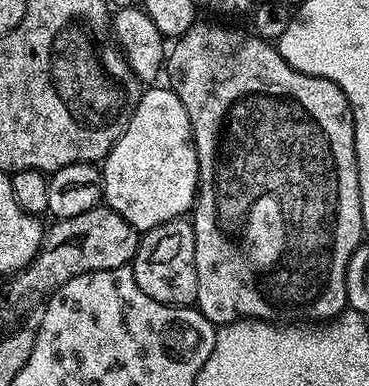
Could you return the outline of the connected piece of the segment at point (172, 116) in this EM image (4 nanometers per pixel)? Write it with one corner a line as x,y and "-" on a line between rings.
158,86
143,91
124,134
100,164
105,207
123,216
139,233
185,217
198,195
198,159
188,110
173,88
154,87

